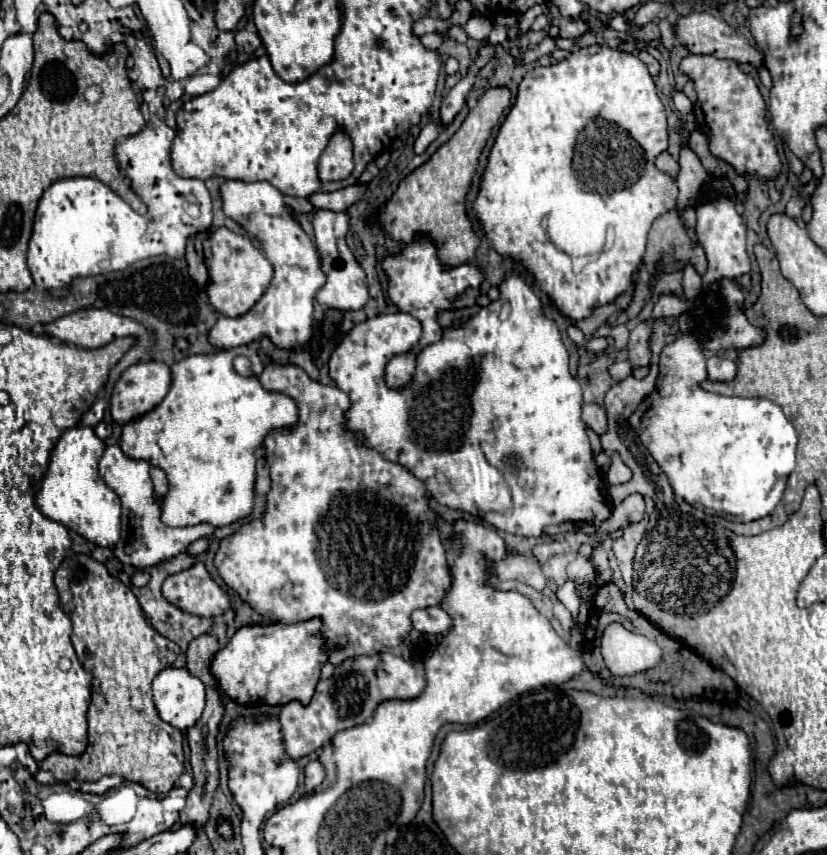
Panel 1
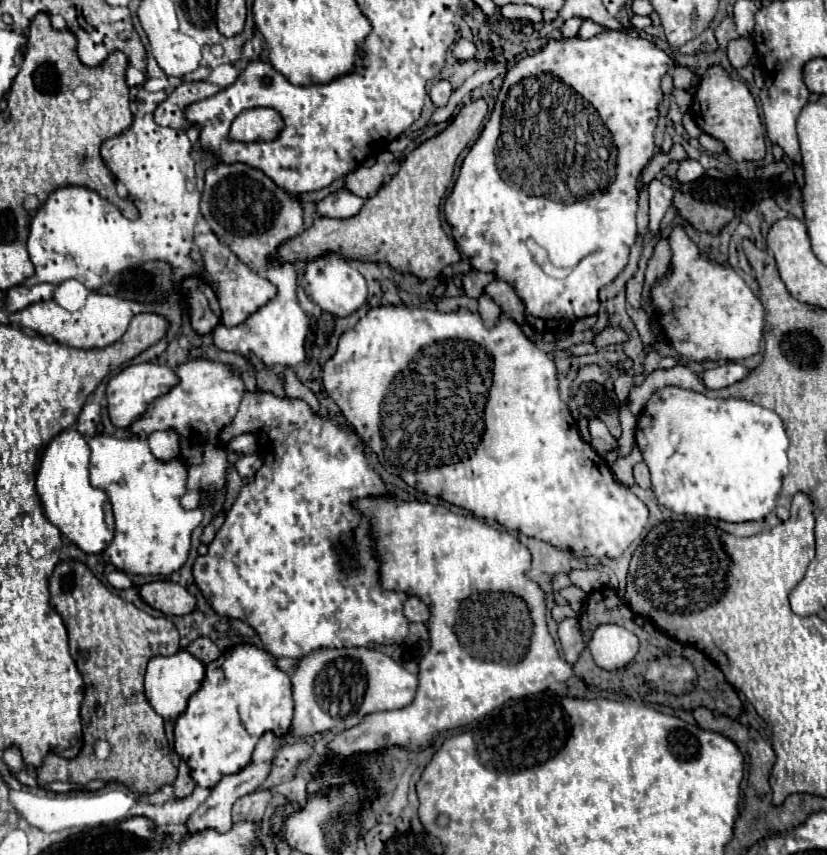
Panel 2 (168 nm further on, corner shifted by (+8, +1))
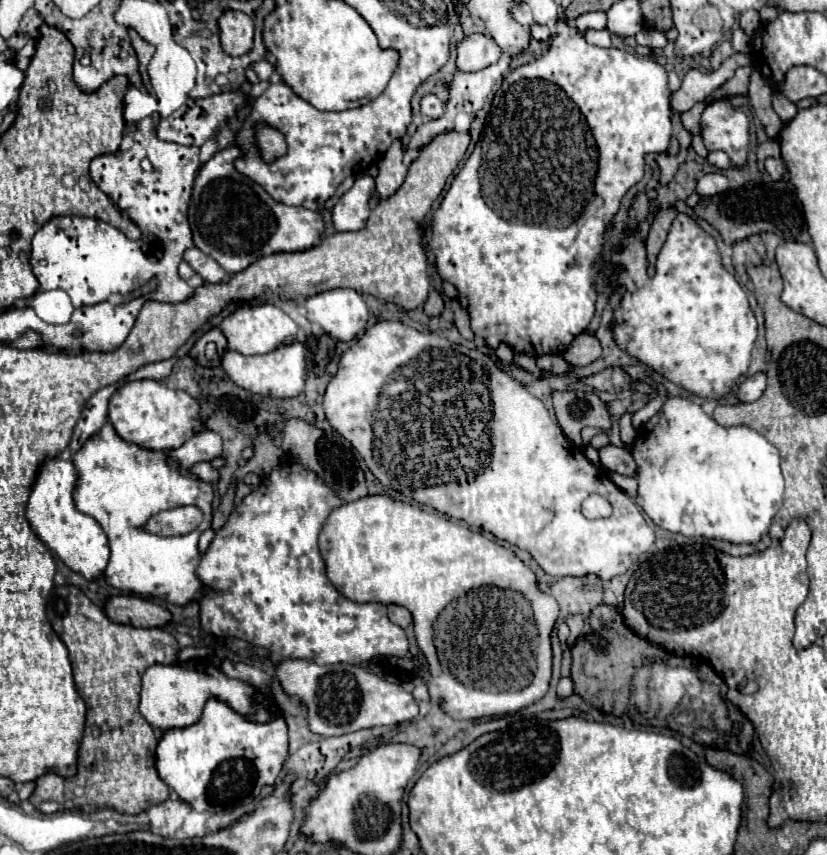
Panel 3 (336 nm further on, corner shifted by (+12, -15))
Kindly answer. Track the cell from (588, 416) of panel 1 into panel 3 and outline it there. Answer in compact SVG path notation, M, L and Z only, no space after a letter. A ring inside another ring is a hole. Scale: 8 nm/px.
M604 446L600 450L600 464L608 468L610 472L618 472L622 476L636 476L638 468L628 448L616 448L616 446Z

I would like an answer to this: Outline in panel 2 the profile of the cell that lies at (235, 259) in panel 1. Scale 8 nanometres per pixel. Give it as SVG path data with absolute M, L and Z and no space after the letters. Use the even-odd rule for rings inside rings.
M208 232L208 234L198 234L194 236L196 246L202 252L204 258L204 272L212 284L212 288L218 294L218 302L222 308L222 324L224 326L236 326L240 322L244 322L250 314L254 314L260 306L264 306L270 298L276 296L276 286L270 284L266 278L258 276L256 272L252 272L228 246L220 244L220 240L216 238L216 234Z

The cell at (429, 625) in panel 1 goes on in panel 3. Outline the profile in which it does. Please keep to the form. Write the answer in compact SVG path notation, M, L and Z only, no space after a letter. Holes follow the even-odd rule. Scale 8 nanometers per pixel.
M390 604L390 606L386 606L386 608L388 608L388 618L390 618L394 624L398 624L398 626L402 626L402 628L406 628L408 624L412 624L412 614L410 614L404 606Z

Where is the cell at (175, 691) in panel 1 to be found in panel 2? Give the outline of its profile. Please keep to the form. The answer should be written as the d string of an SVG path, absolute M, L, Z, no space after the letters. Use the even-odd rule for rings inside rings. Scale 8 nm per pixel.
M180 650L174 656L154 656L148 662L144 680L146 680L146 698L156 714L164 720L176 720L186 712L190 694L194 694L204 678L204 664L196 660L190 652Z

